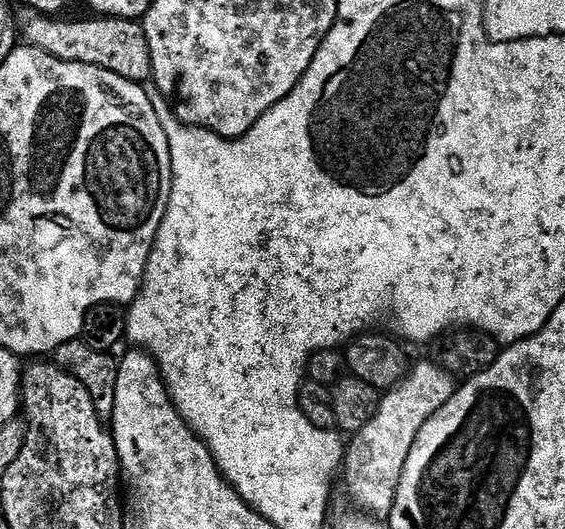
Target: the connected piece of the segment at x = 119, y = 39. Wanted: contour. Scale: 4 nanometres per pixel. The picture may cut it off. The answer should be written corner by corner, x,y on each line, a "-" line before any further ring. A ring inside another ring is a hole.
31,16
23,26
23,34
21,30
21,38
26,45
43,50
49,56
57,56
57,60
105,68
109,72
117,72
122,78
128,78
130,82
146,83
146,78
148,81
152,77
151,53
142,21
134,18
90,17
66,22
63,16

